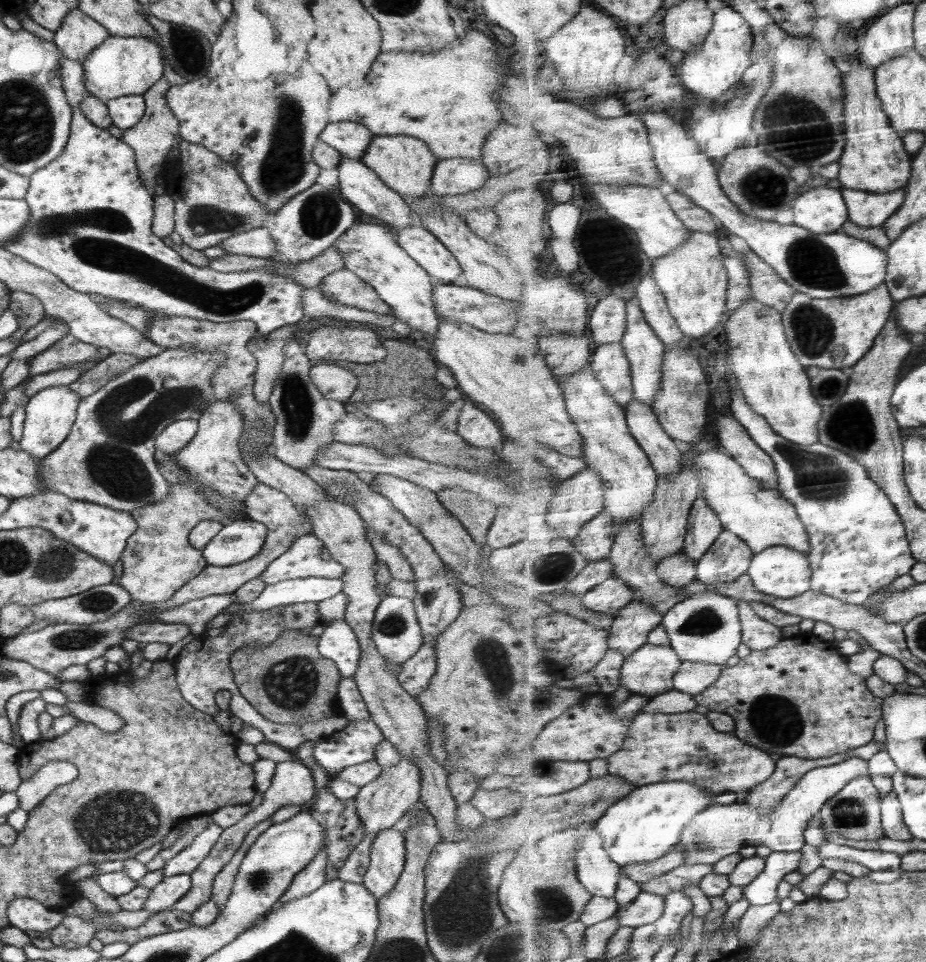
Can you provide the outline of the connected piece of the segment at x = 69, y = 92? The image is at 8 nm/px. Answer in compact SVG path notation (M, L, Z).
M63 56L59 71L67 101L72 107L68 142L63 154L29 176L29 189L24 198L30 207L28 222L13 240L1 247L26 259L26 262L49 270L76 292L101 294L138 308L150 308L154 312L210 322L251 320L257 324L257 331L262 335L305 320L302 308L305 287L294 279L277 275L267 268L218 272L207 266L190 264L151 231L154 195L148 192L139 178L134 152L124 141L114 138L107 129L94 126L82 114L79 104L88 95L82 63Z

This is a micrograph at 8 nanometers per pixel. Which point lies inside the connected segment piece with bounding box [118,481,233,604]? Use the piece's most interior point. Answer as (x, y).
(158, 559)

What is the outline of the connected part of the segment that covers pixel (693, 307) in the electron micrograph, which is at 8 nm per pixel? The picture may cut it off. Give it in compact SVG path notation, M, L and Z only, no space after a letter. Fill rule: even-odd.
M697 231L677 251L655 259L653 275L664 290L671 313L678 319L686 336L704 338L727 319L731 278L717 234Z

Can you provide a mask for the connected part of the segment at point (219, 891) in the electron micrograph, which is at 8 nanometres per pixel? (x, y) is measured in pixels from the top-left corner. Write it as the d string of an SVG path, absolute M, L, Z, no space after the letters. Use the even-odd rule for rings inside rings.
M271 818L260 822L255 828L252 828L248 832L248 836L244 838L242 846L238 848L234 857L224 865L224 868L218 872L218 875L214 878L214 883L211 891L211 899L219 906L219 910L223 909L226 901L232 894L232 888L234 886L234 880L238 874L239 866L246 855L246 852L250 849L250 846L256 842L256 838L262 835L263 831L266 831L271 826Z

